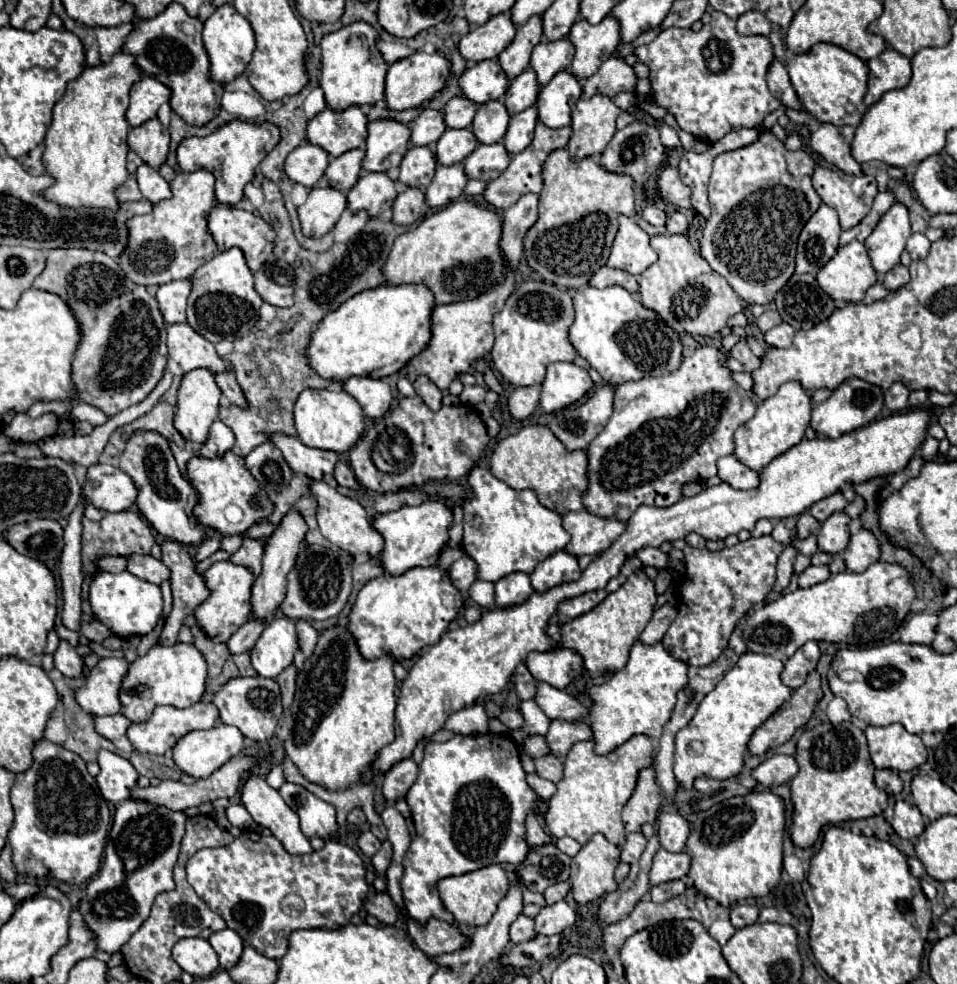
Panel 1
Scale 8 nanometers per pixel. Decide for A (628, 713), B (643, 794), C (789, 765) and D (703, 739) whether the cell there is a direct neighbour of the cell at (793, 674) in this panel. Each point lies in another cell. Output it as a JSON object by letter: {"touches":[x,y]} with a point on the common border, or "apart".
{"A":"apart","B":"apart","C":"apart","D":{"touches":[782,680]}}

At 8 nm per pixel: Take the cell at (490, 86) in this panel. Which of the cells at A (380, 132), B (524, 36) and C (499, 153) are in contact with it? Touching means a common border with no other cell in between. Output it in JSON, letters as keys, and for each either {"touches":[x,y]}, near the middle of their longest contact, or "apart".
{"A":"apart","B":{"touches":[502,69]},"C":"apart"}

